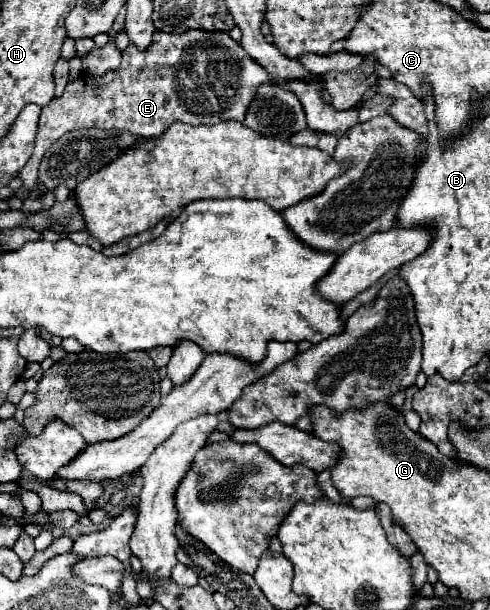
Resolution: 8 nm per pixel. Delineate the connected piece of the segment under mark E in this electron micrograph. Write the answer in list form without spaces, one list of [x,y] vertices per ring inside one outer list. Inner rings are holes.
[[[156,31],[146,51],[130,45],[122,53],[122,67],[118,71],[102,77],[80,75],[66,85],[62,97],[42,107],[34,155],[18,177],[26,189],[42,189],[38,183],[40,159],[68,131],[98,127],[128,131],[148,139],[162,135],[174,121],[188,125],[212,125],[228,119],[242,121],[262,83],[272,83],[268,73],[226,31],[186,31],[182,35]]]

